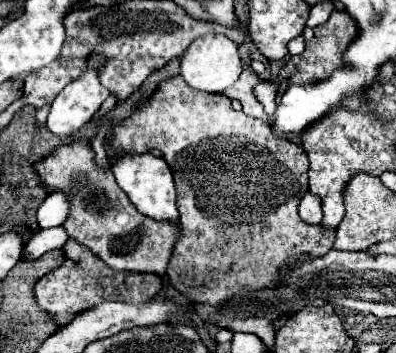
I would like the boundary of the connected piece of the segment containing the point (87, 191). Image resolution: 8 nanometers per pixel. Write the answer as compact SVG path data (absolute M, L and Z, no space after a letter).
M81 141L67 147L57 147L53 155L37 163L37 173L41 175L41 181L49 191L71 193L71 215L63 223L69 237L89 247L113 269L165 275L173 245L181 237L181 225L173 225L173 235L163 237L159 233L161 223L141 215L133 207L131 199L115 183L111 169L101 171L95 165L95 153L89 143Z

